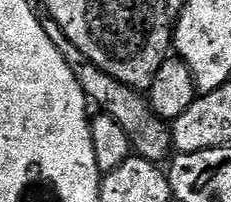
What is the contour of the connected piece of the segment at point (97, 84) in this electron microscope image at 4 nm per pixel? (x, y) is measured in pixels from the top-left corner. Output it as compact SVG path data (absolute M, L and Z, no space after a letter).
M43 18L41 25L46 33L46 37L50 39L50 43L54 44L54 47L58 49L58 53L66 59L66 65L74 73L78 85L88 97L89 102L99 112L110 115L111 118L116 119L119 125L122 126L122 131L126 132L127 137L132 143L133 152L137 156L156 164L165 162L172 149L171 130L167 122L164 122L152 112L147 100L137 90L118 83L112 76L106 75L100 68L96 68L93 64L88 63L85 56L82 55L82 51L66 38L65 32L62 31L58 23L54 23L52 18Z

